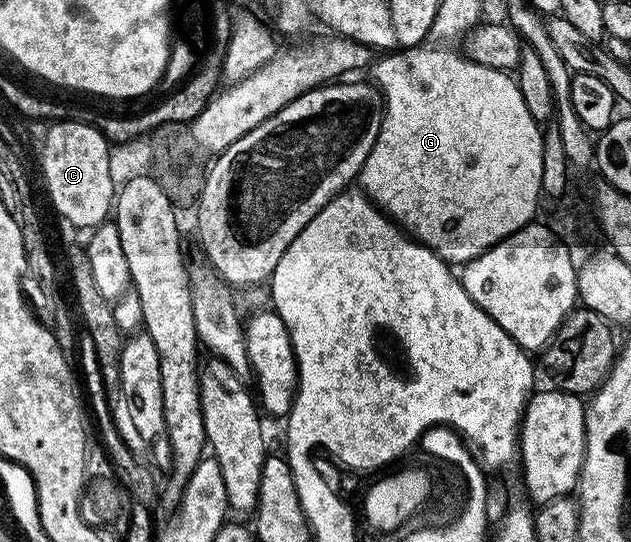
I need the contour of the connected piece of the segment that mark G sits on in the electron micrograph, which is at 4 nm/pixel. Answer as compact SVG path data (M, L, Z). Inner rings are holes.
M426 41L416 47L406 47L396 53L387 53L383 59L378 58L372 64L372 82L381 93L383 114L381 128L377 134L375 145L361 166L359 176L360 190L373 202L379 210L388 215L402 231L408 233L427 249L434 251L446 265L464 265L479 257L488 247L494 247L508 235L523 230L527 224L534 222L537 202L543 199L541 182L543 181L543 145L542 128L527 113L527 104L523 101L523 93L519 93L516 78L508 71L487 69L483 65L471 62L460 50L452 51L441 43Z

